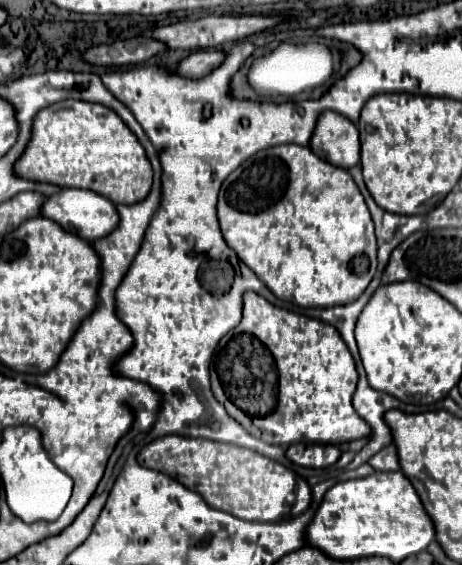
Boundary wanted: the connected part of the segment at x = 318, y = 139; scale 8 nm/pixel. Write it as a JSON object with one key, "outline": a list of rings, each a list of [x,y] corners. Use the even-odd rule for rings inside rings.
{"outline":[[[324,111],[312,133],[310,149],[320,159],[326,159],[342,169],[350,169],[360,161],[358,129],[350,123],[350,119],[334,111]]]}

